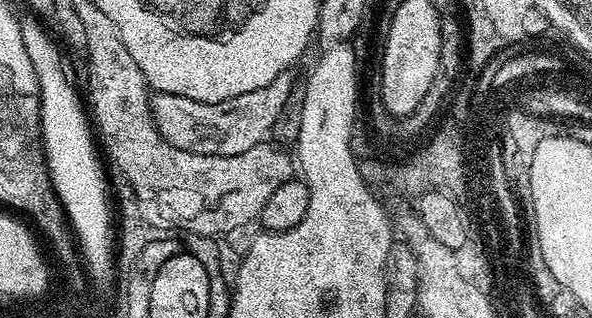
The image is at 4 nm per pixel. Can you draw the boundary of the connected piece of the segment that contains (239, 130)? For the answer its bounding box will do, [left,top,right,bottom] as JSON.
[151,68,296,157]

